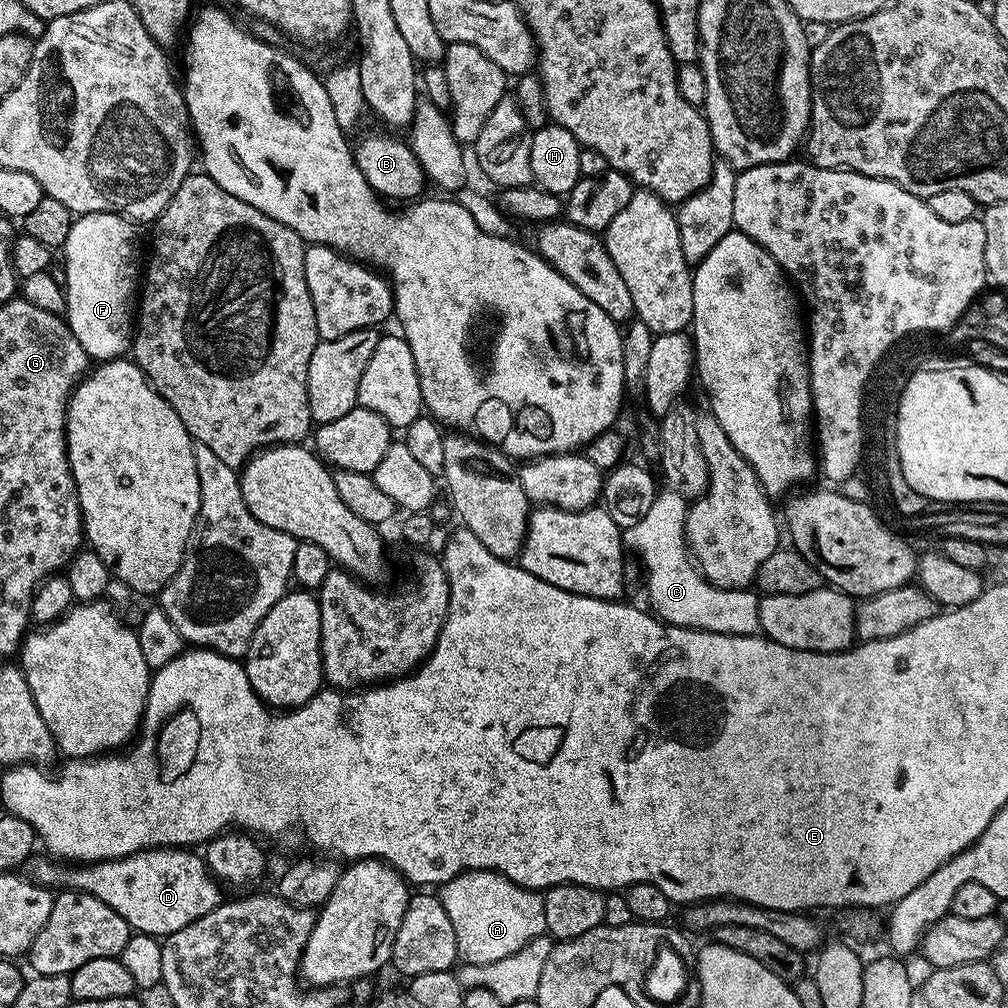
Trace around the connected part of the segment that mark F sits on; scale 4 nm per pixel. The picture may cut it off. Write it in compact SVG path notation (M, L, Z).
M85 212L77 215L66 234L64 255L64 302L66 319L74 338L96 362L119 361L132 347L134 335L134 301L138 296L138 281L142 276L142 256L136 253L137 225L118 212Z

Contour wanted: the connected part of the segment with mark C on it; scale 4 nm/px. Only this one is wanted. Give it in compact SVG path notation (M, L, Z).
M664 490L657 495L646 516L622 532L625 545L637 552L640 564L646 569L651 611L665 624L679 628L697 628L703 632L735 636L757 635L760 632L757 593L739 588L719 588L708 583L696 567L688 551L688 541L684 539L686 513L688 504L684 497Z

